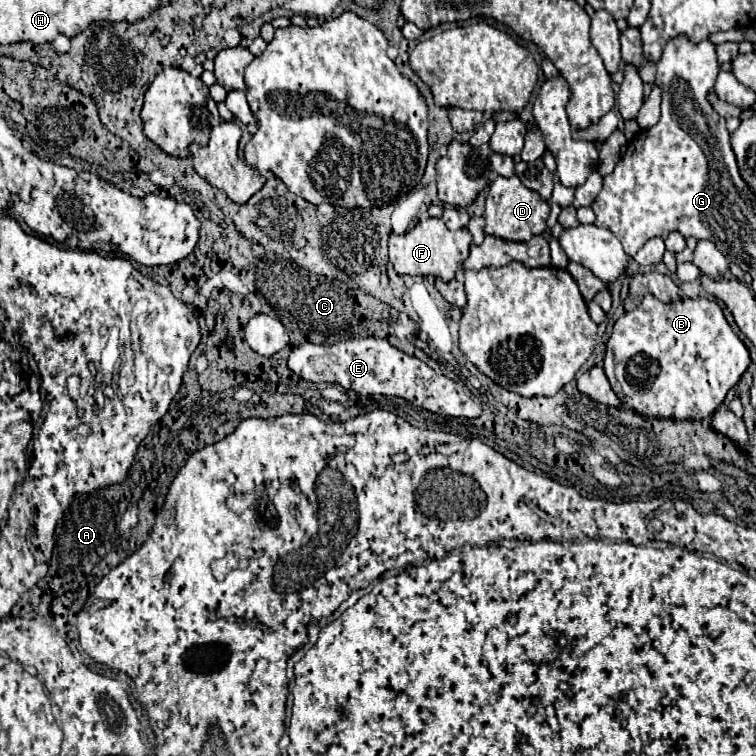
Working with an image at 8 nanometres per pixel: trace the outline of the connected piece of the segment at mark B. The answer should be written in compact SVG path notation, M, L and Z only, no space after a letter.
M653 294L645 296L635 310L625 312L613 324L605 354L605 374L611 382L611 388L621 396L623 404L627 404L645 418L711 418L713 412L723 404L727 392L749 368L749 364L749 350L729 326L717 300L709 300L703 296L685 298L669 304L661 302Z

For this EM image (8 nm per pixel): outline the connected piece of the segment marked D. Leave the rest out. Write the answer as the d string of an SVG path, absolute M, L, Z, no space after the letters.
M499 176L491 182L485 198L485 232L503 240L513 242L527 242L529 238L543 234L547 230L547 216L549 204L537 196L537 192L525 188L517 176L503 178Z

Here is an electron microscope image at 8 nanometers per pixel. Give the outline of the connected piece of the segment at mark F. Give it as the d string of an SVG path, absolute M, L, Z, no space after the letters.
M427 218L419 220L411 230L405 234L391 234L389 236L389 260L397 274L409 276L437 276L443 282L455 278L461 262L469 256L471 234L467 228L449 230L441 218Z

